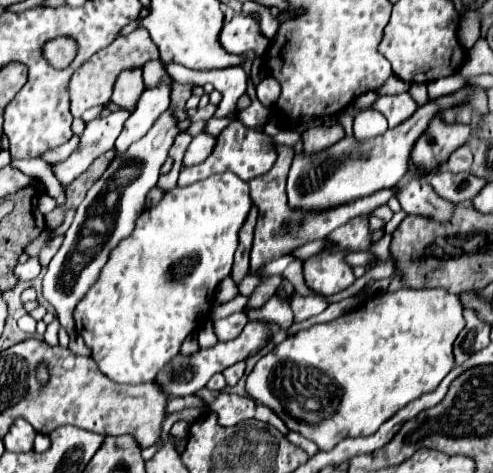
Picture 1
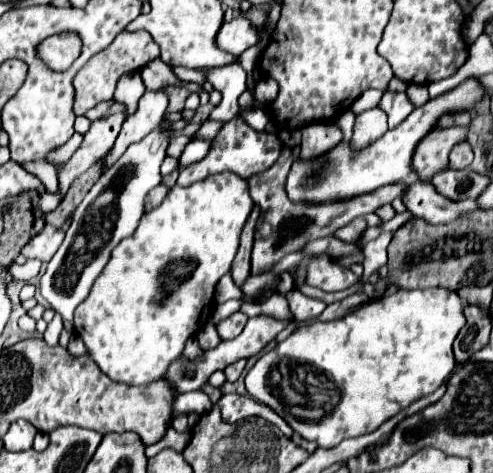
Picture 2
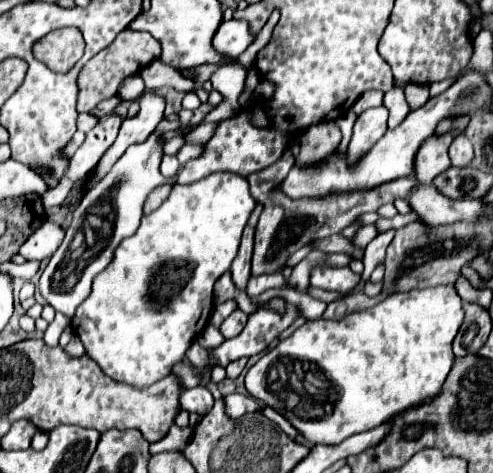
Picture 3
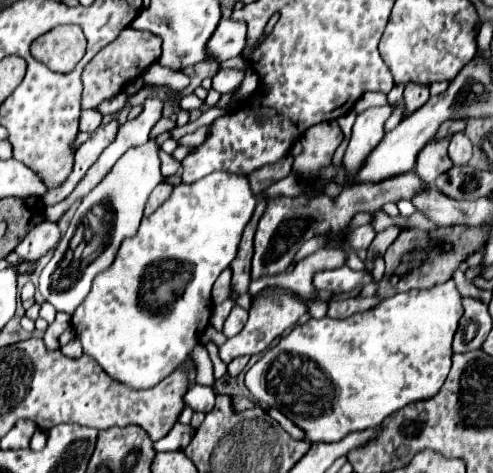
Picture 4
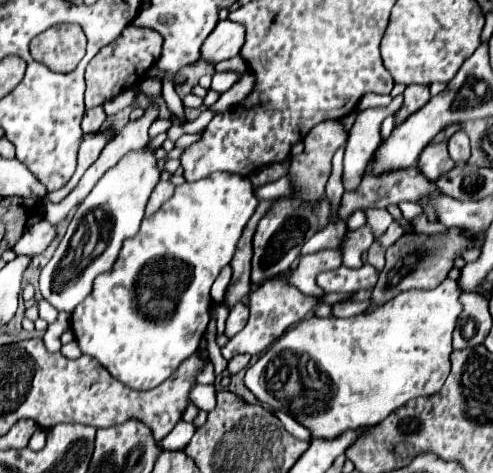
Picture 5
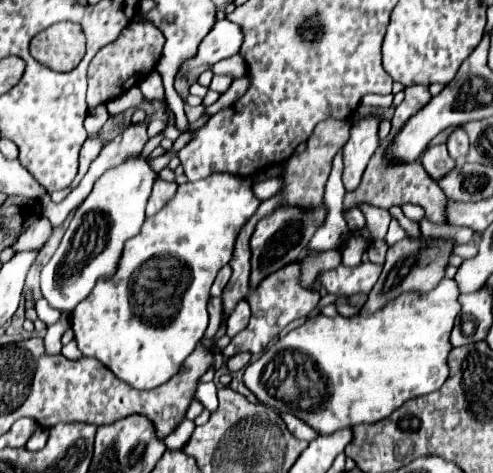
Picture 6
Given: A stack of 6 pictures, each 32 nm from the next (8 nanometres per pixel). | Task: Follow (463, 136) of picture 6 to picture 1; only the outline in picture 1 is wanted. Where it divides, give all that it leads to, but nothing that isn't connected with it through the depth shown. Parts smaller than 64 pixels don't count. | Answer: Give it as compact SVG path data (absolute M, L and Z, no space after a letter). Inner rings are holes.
M460 146L452 152L452 156L448 158L446 162L446 170L452 172L452 174L458 174L458 172L468 172L470 170L470 164L472 164L472 152L468 146Z

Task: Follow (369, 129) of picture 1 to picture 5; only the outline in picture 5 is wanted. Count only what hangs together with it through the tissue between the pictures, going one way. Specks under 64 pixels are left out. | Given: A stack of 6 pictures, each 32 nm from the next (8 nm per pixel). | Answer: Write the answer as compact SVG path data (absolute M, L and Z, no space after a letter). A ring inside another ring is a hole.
M400 94L384 108L368 108L362 114L358 114L350 130L346 154L344 154L344 188L346 190L352 190L360 184L366 164L370 162L374 150L382 142L380 126L384 118L394 115L402 105L403 99L403 94Z

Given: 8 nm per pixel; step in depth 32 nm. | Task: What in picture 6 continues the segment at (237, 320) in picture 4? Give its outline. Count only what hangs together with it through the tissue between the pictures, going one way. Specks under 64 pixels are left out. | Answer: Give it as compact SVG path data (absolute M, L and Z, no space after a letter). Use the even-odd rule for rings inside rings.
M240 300L234 308L234 312L226 320L226 334L230 338L236 336L248 324L248 320L250 320L250 306L248 306L246 300Z

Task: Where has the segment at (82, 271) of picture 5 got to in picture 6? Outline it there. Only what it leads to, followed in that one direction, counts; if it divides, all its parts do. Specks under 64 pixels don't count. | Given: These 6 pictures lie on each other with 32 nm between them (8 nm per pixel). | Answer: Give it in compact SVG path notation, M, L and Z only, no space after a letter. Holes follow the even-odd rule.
M136 154L110 168L94 184L88 198L78 206L58 250L42 268L40 290L48 304L60 312L72 312L94 288L102 276L112 276L122 256L124 242L136 236L144 222L146 202L158 172L150 166L150 156Z

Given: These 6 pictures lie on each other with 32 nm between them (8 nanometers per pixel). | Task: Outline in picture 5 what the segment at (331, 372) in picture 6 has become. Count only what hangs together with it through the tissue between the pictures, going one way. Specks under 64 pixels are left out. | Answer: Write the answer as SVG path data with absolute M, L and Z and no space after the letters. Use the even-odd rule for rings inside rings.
M444 280L432 290L408 290L394 296L384 306L352 318L308 318L278 338L260 360L246 370L246 388L260 404L272 410L290 412L296 422L310 430L312 438L332 440L346 430L376 426L388 414L412 398L436 394L450 372L452 332L462 312L460 288L454 280Z

